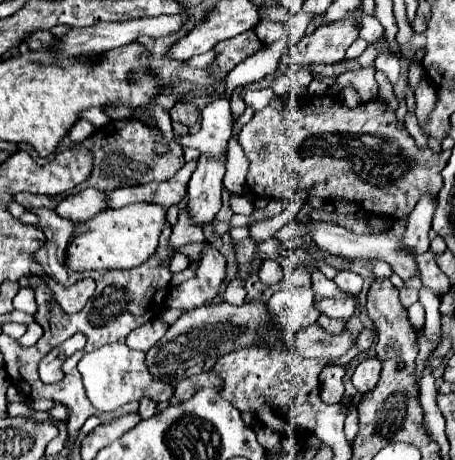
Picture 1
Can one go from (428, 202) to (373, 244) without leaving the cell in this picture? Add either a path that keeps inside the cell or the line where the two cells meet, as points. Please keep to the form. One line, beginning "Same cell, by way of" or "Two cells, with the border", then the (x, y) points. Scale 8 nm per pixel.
Two cells, with the border (408, 216), (406, 231), (402, 240), (404, 248), (408, 251)

